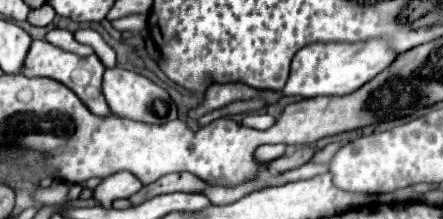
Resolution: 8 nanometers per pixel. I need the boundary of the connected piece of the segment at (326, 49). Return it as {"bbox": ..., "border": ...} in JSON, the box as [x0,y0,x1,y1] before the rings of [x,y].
{"bbox":[282,40,396,98],"border":[[[366,40],[354,44],[308,44],[294,56],[290,78],[282,88],[282,94],[302,98],[346,96],[380,74],[392,64],[394,58],[396,52],[392,52],[384,40]]]}

